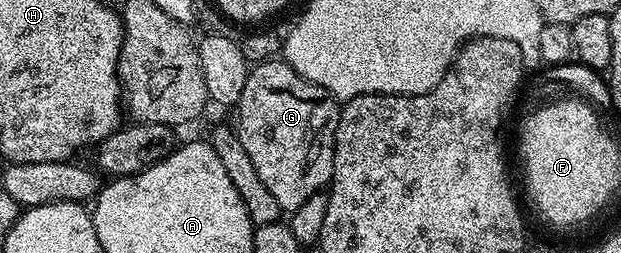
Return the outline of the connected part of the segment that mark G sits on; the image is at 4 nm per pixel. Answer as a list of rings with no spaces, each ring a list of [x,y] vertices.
[[[271,57],[265,62],[256,63],[251,66],[248,73],[248,81],[244,81],[244,93],[240,93],[240,101],[236,108],[236,114],[238,114],[236,130],[240,137],[240,145],[244,145],[244,153],[248,153],[248,158],[251,159],[252,165],[260,177],[260,181],[264,181],[264,186],[272,192],[272,197],[276,197],[276,205],[280,205],[283,212],[289,213],[300,209],[300,205],[304,205],[304,201],[308,201],[308,197],[312,197],[317,191],[323,190],[334,175],[334,134],[336,133],[336,125],[338,124],[339,110],[339,100],[329,95],[324,89],[320,89],[320,85],[316,85],[312,81],[300,77],[300,73],[296,73],[296,69],[292,69],[281,58]]]

